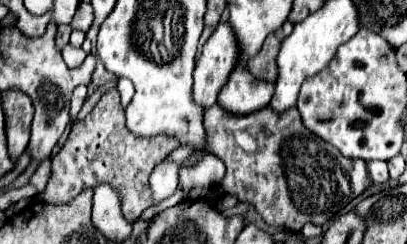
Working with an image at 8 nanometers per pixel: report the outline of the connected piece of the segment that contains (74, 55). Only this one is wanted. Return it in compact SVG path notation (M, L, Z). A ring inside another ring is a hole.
M65 45L63 47L63 59L65 59L65 63L73 69L73 67L79 67L83 61L85 61L85 57L87 57L87 53L83 51L83 49L75 49L75 47L71 47L71 45Z

